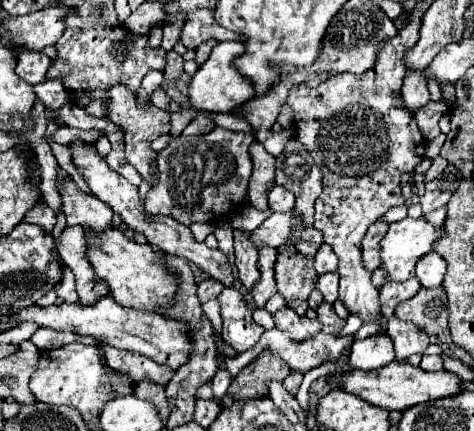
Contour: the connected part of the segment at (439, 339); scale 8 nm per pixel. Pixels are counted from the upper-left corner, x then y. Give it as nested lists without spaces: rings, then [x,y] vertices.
[[[420,288],[414,298],[396,306],[394,316],[404,322],[414,322],[430,336],[432,344],[440,346],[444,354],[452,356],[454,344],[448,332],[448,298],[444,288]]]

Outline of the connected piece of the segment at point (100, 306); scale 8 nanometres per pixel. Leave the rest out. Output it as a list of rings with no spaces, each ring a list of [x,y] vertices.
[[[102,296],[92,306],[84,306],[84,304],[76,302],[76,304],[52,304],[52,306],[42,308],[38,304],[32,304],[24,310],[12,314],[10,322],[18,322],[18,324],[36,322],[38,326],[44,326],[44,328],[50,328],[56,332],[88,334],[88,336],[94,336],[96,342],[100,342],[100,344],[108,344],[108,346],[114,346],[120,350],[140,352],[158,364],[170,366],[172,370],[182,366],[188,360],[188,354],[192,350],[190,340],[186,338],[186,324],[184,322],[164,318],[156,312],[146,314],[142,310],[126,308],[118,302],[114,302],[114,298],[110,298],[110,296]]]

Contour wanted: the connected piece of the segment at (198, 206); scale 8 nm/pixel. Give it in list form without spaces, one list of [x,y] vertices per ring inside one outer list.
[[[216,126],[210,134],[202,136],[178,136],[172,138],[166,148],[158,152],[158,170],[160,178],[158,184],[146,194],[144,206],[148,214],[168,214],[176,218],[178,222],[190,226],[192,222],[208,222],[216,224],[222,218],[230,218],[234,210],[238,210],[244,204],[248,178],[252,172],[252,160],[248,154],[248,146],[254,142],[250,134],[236,134],[230,130],[224,130]]]

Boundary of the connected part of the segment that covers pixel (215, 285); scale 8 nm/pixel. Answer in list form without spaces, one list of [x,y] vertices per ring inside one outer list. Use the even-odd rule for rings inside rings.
[[[208,278],[208,280],[202,280],[198,284],[198,298],[200,298],[200,302],[208,302],[208,300],[216,298],[222,290],[224,290],[222,282],[218,282],[214,278]]]

